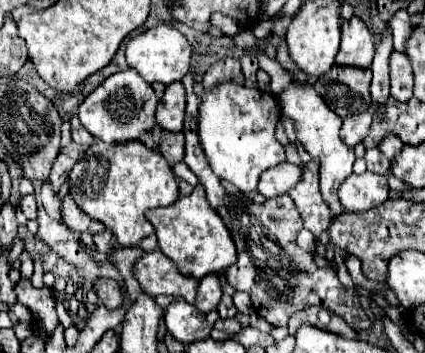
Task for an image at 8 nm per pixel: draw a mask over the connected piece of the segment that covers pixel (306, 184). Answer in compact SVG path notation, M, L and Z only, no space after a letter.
M311 159L307 165L303 165L303 177L289 191L289 195L295 201L305 229L319 237L333 219L319 193L319 159Z

